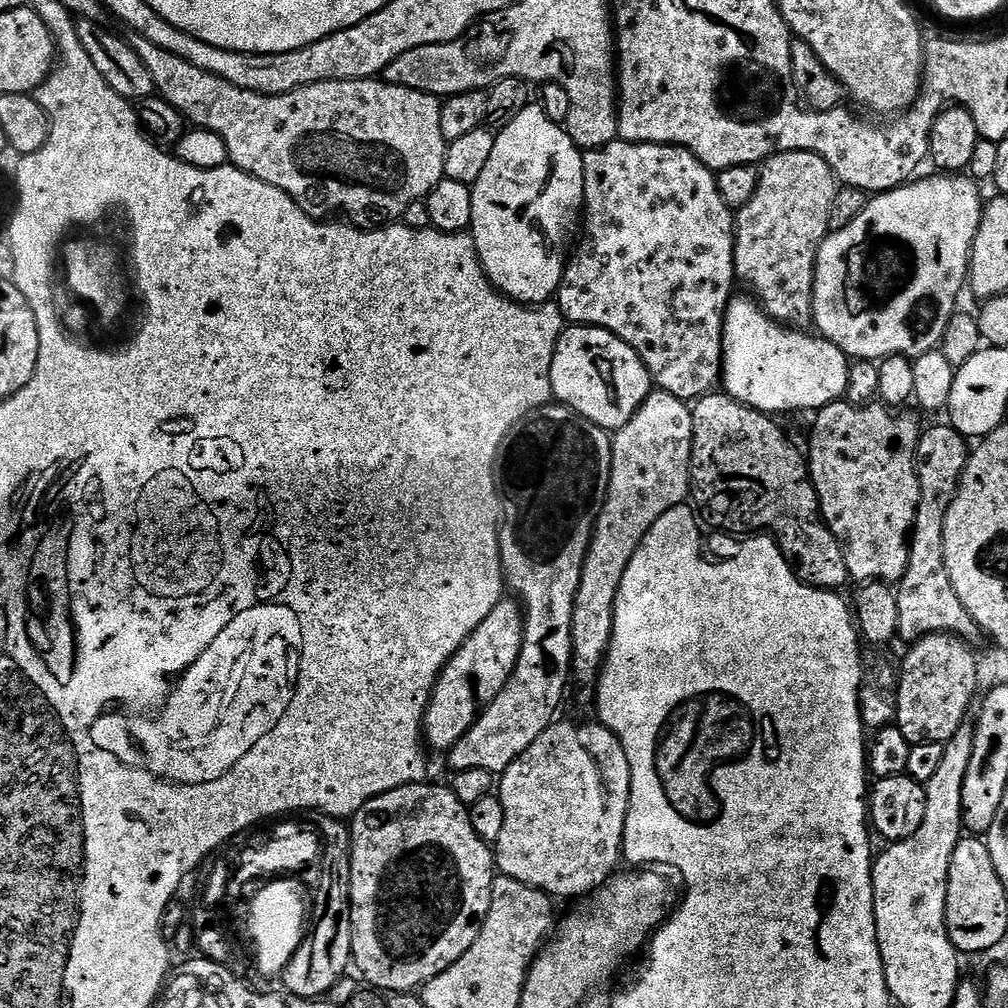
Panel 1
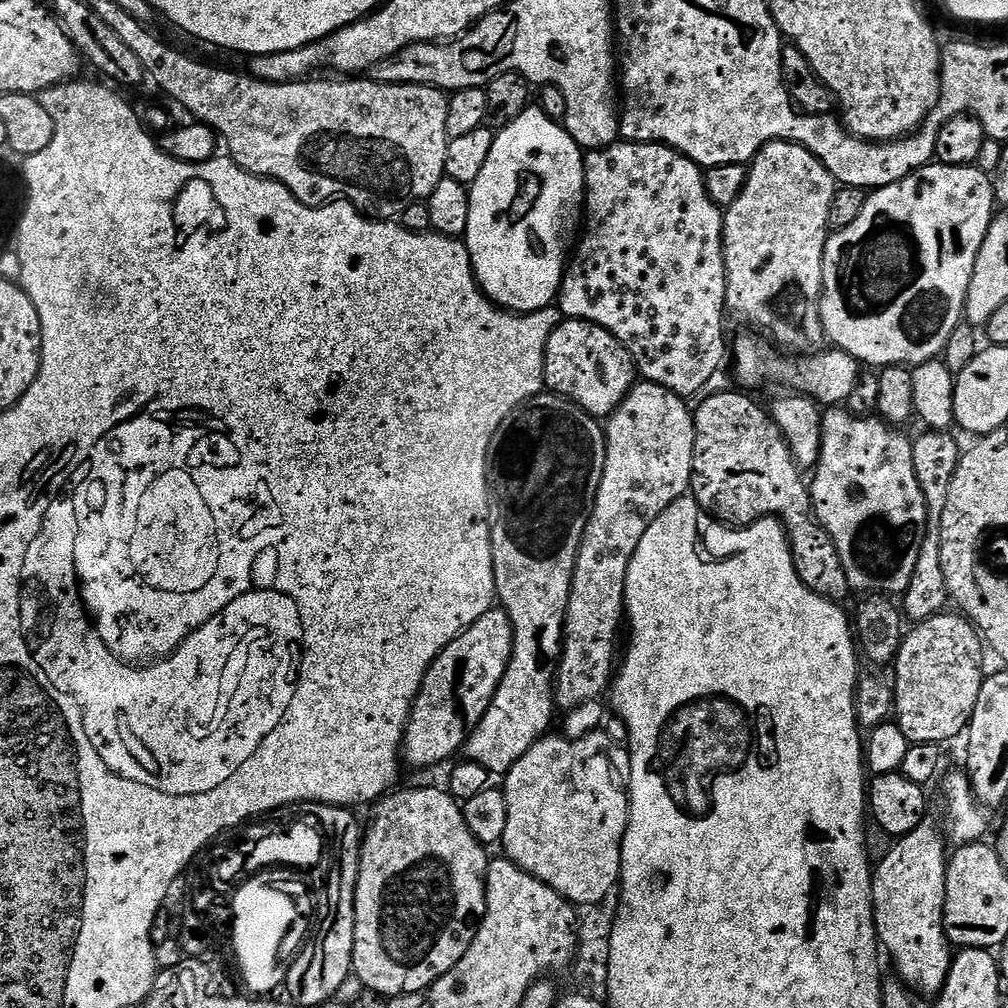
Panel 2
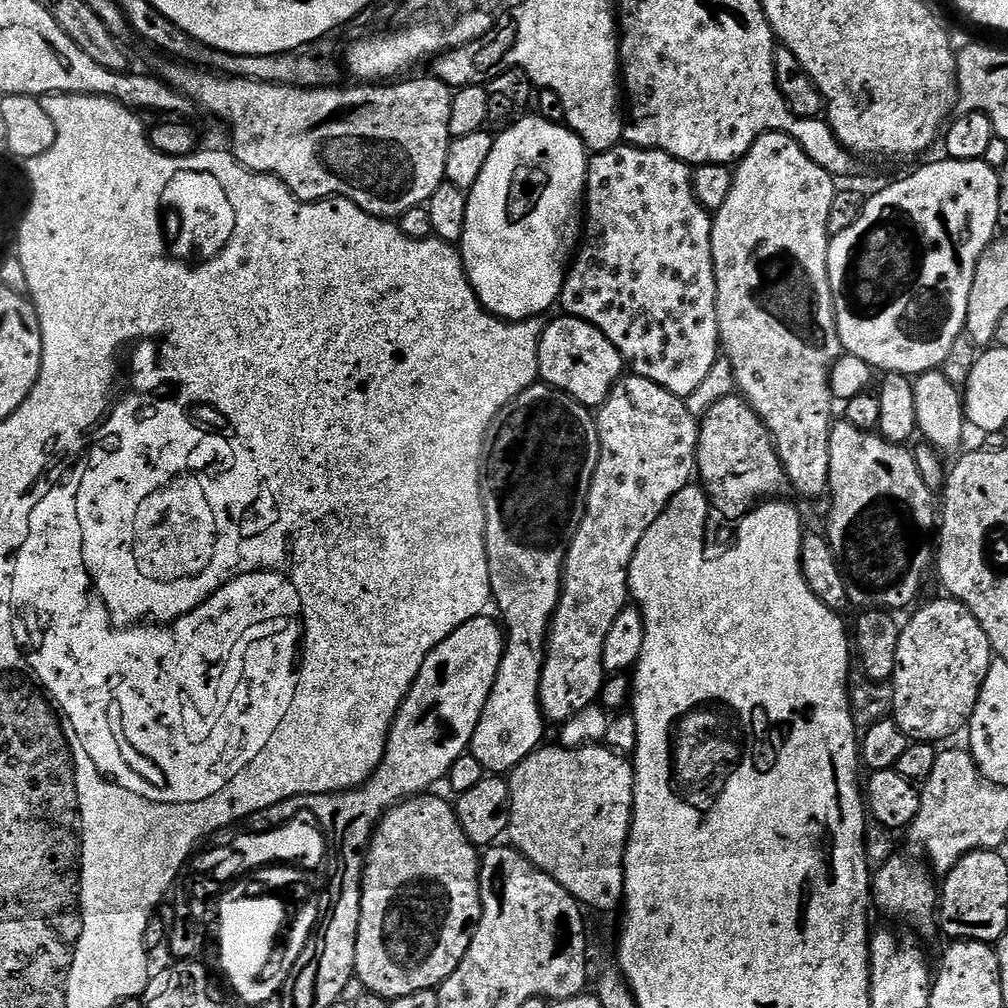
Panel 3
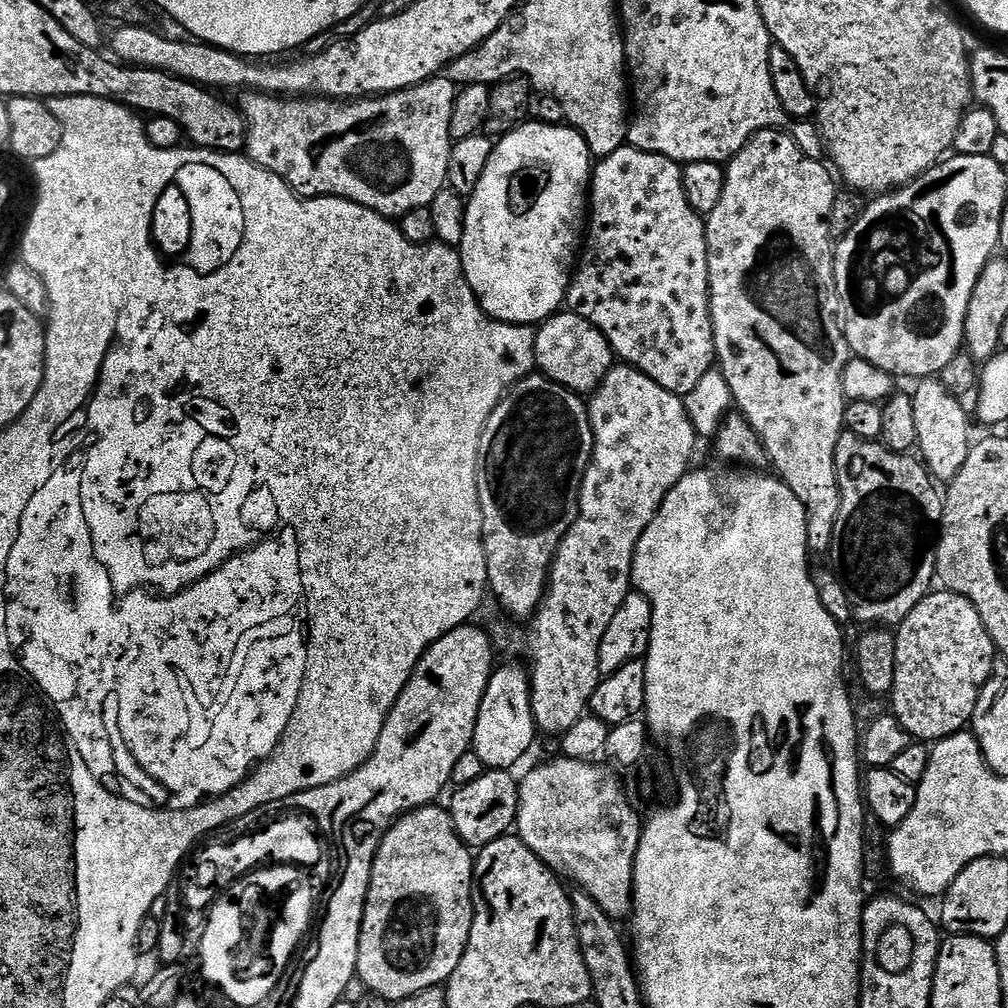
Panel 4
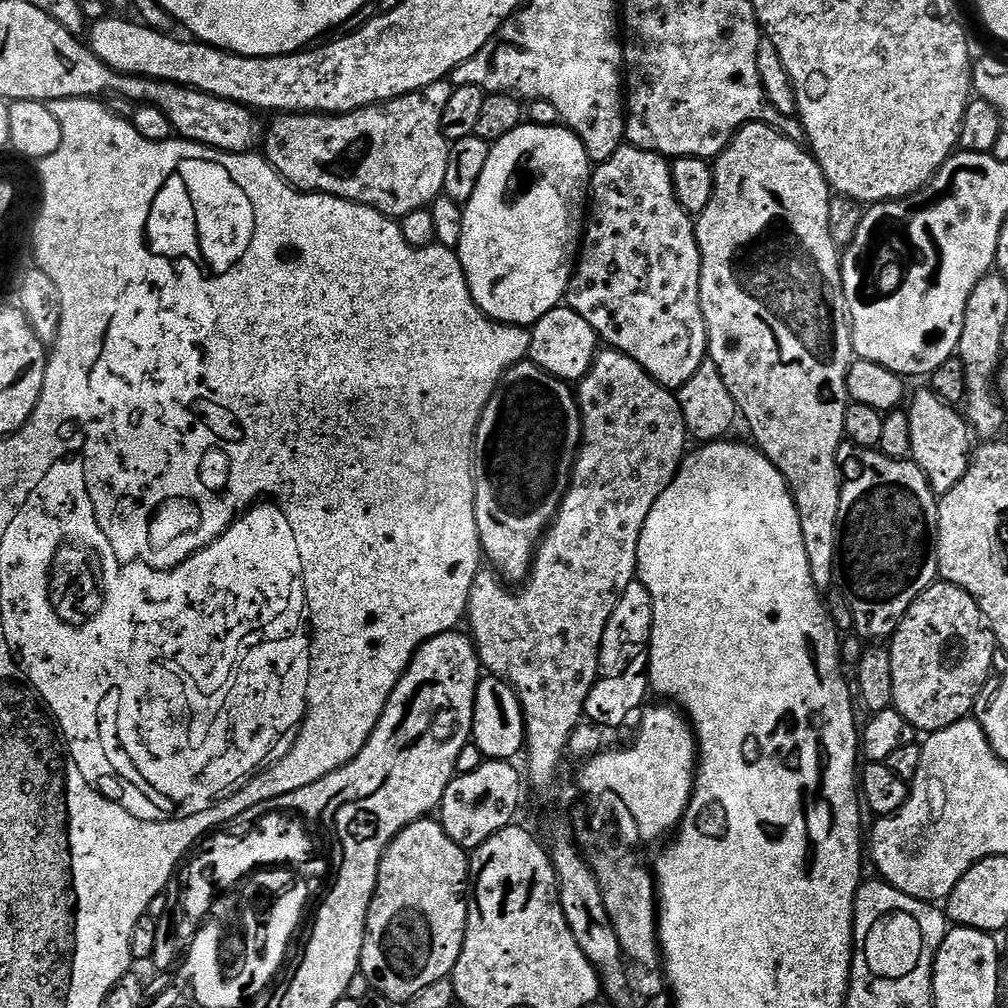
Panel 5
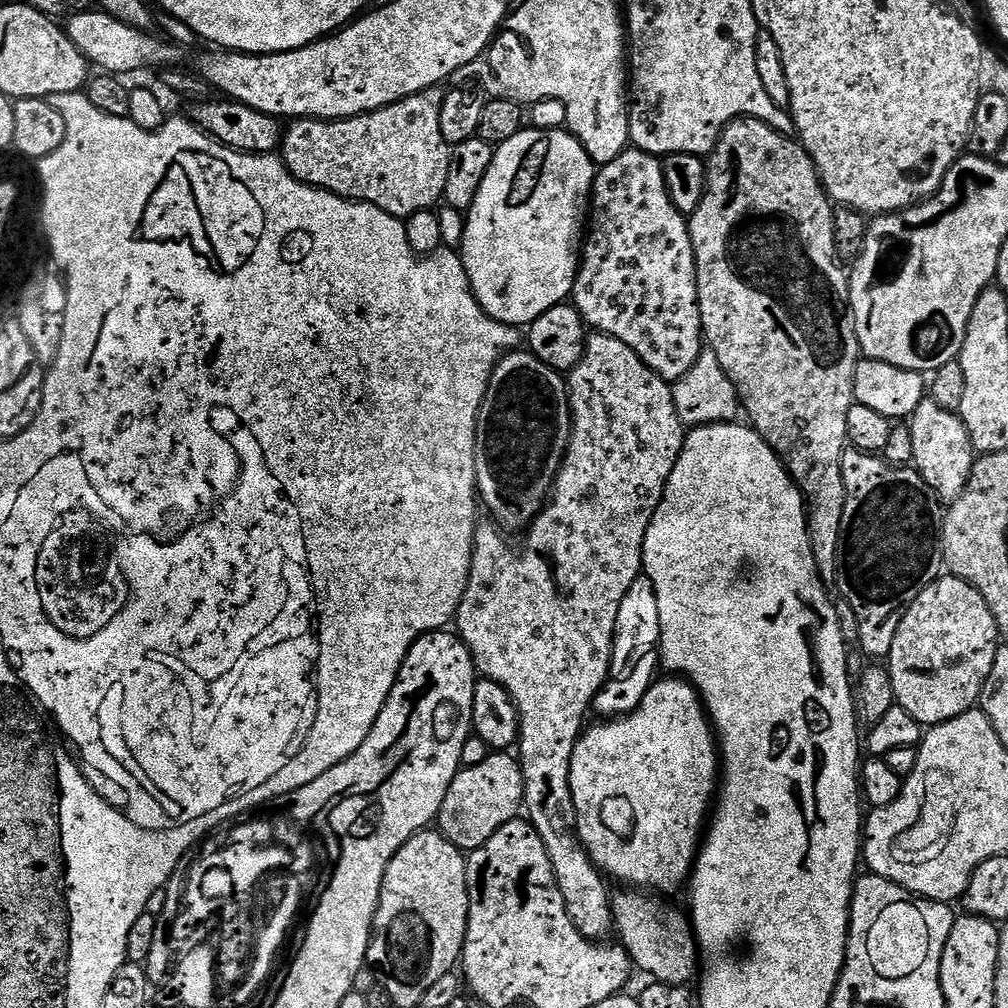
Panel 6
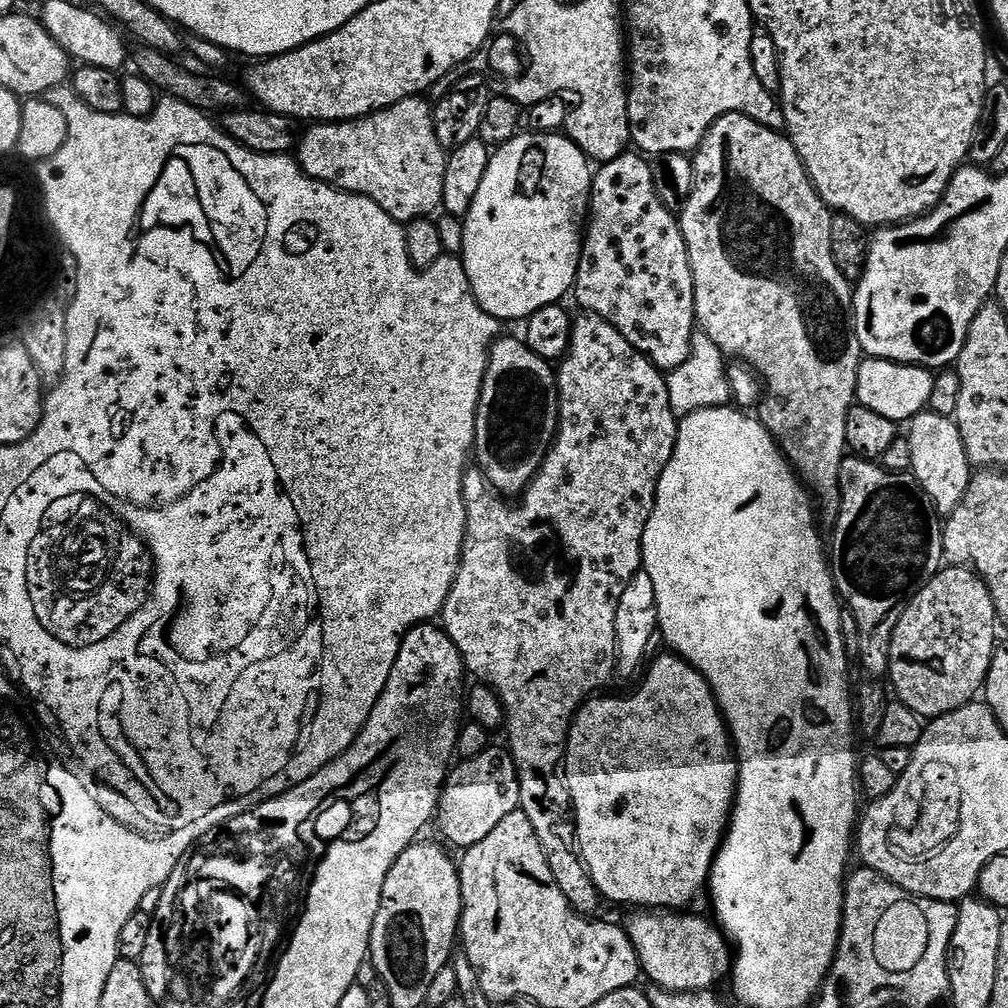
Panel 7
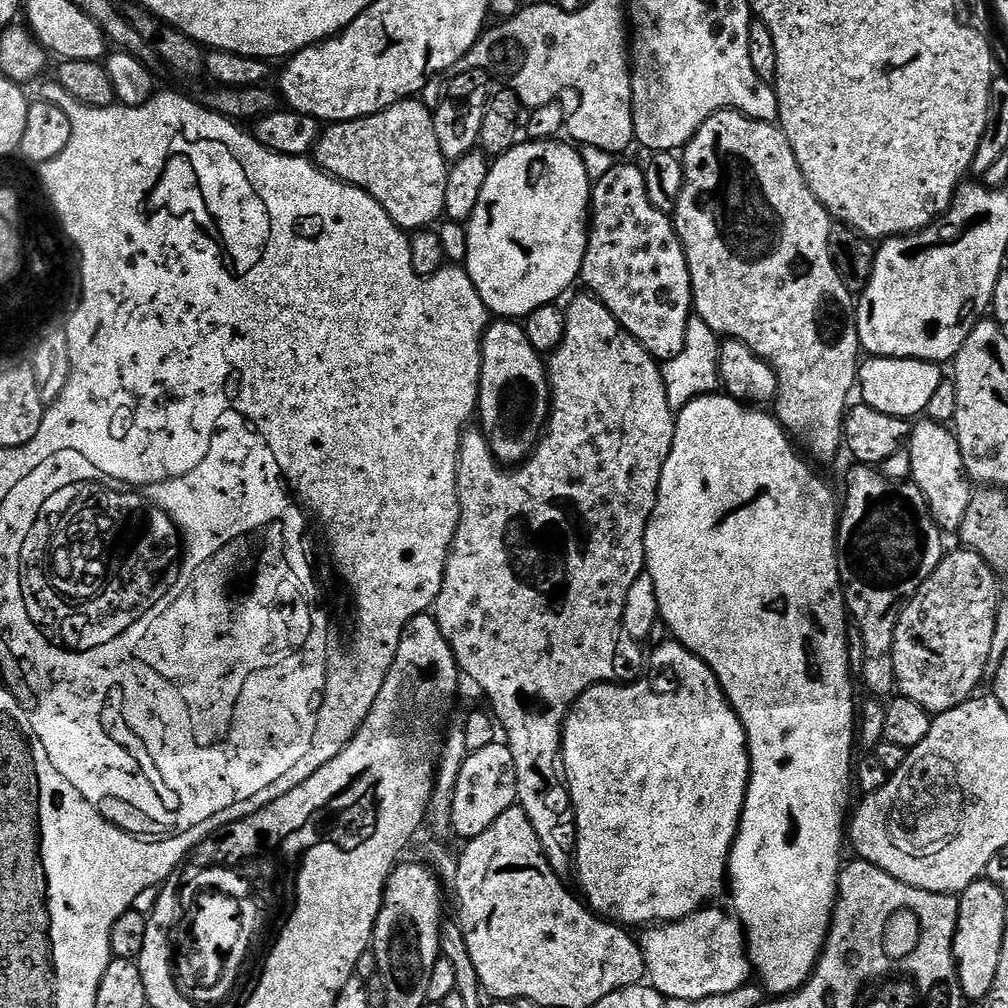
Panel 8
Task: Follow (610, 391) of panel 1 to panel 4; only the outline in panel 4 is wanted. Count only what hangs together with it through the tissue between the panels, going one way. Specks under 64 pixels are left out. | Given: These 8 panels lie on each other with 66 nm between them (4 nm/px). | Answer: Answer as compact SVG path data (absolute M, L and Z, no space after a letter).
M561 310L536 328L536 368L555 384L577 394L595 392L605 372L613 367L614 353L608 339L586 318Z

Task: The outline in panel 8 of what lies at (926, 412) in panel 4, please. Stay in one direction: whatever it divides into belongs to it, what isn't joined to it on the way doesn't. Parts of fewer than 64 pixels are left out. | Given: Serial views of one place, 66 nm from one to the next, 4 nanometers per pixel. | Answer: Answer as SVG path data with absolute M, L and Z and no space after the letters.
M927 418L917 419L912 424L912 435L908 437L906 451L910 454L911 483L922 490L934 522L945 534L959 533L962 518L966 518L966 510L972 501L974 488L968 471L964 468L962 450L956 441L955 431L946 424Z

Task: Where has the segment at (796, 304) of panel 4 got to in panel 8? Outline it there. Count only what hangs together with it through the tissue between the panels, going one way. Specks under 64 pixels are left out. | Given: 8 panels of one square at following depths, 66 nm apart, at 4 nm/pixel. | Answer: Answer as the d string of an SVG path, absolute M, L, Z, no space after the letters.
M731 110L716 112L700 127L698 134L694 134L692 141L682 149L682 159L684 185L682 186L682 198L678 198L678 206L674 213L674 223L676 232L680 235L690 270L695 315L700 316L702 322L706 322L706 326L710 326L710 330L714 330L717 336L737 340L750 346L750 350L754 350L754 354L758 354L758 358L762 358L776 371L780 387L774 401L776 420L803 451L805 448L814 459L828 464L839 452L842 452L844 414L848 411L850 401L853 399L851 396L854 396L854 389L858 384L858 365L862 360L862 349L856 329L854 296L842 282L842 278L838 278L838 270L833 266L830 258L833 217L829 216L820 199L810 190L810 186L798 166L798 158L794 158L794 150L790 150L790 142L786 138L783 128L775 123L767 120L751 120L749 116Z

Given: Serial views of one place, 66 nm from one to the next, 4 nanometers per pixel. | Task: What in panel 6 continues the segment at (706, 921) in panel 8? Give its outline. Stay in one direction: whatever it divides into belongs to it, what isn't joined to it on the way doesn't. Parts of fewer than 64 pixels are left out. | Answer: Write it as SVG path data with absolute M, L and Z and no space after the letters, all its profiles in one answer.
M620 890L613 891L612 897L612 926L615 935L620 935L618 939L619 947L626 949L628 956L632 959L633 965L640 968L646 975L652 976L653 981L662 984L687 985L688 979L695 977L698 972L698 960L694 955L694 944L690 939L689 929L680 921L680 916L676 912L668 912L668 908L663 904L663 899L649 894L644 890Z

